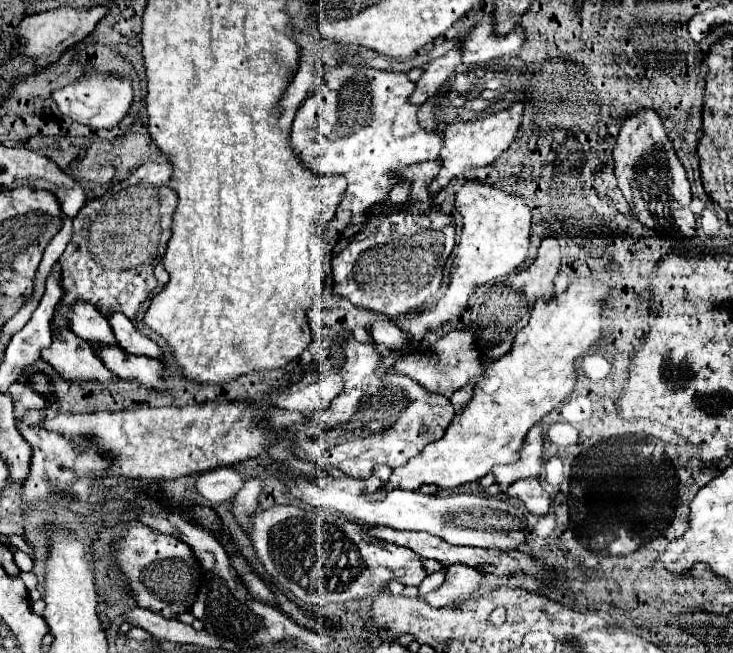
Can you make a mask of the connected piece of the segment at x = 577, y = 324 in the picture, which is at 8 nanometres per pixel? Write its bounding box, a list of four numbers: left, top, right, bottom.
[367,282,611,500]

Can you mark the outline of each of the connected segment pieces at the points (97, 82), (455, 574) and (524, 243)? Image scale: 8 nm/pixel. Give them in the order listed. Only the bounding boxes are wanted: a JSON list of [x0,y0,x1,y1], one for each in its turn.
[[53,76,133,128],[425,564,481,608],[393,182,531,348]]

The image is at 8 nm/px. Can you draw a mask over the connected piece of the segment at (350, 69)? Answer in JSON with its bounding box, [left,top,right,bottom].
[291,64,441,230]

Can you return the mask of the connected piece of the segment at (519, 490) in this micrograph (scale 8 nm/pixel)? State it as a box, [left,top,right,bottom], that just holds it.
[509,478,549,516]

